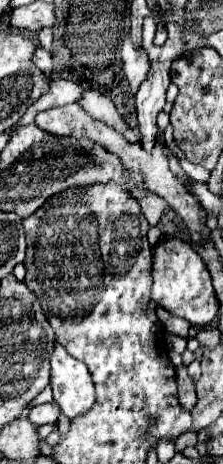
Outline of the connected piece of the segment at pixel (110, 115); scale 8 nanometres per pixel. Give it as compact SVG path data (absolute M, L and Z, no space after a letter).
M83 91L83 95L77 101L85 113L89 113L93 119L103 121L105 125L113 127L115 131L119 131L127 141L139 141L139 135L135 129L127 127L127 123L121 119L121 115L117 113L113 101L109 97L105 97L99 91Z

